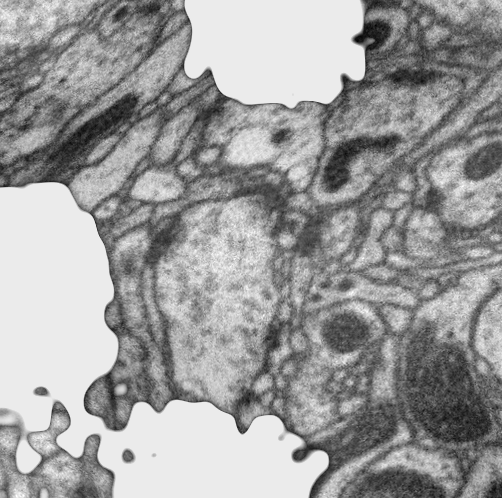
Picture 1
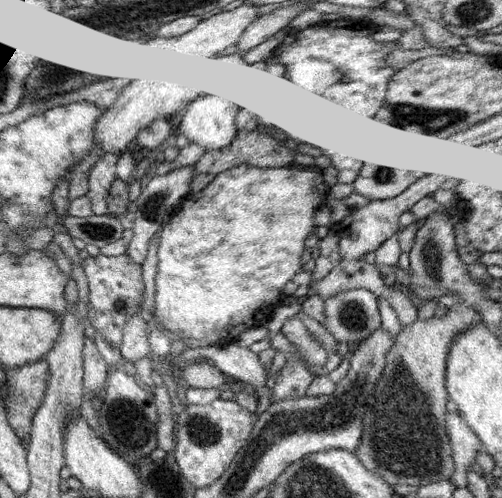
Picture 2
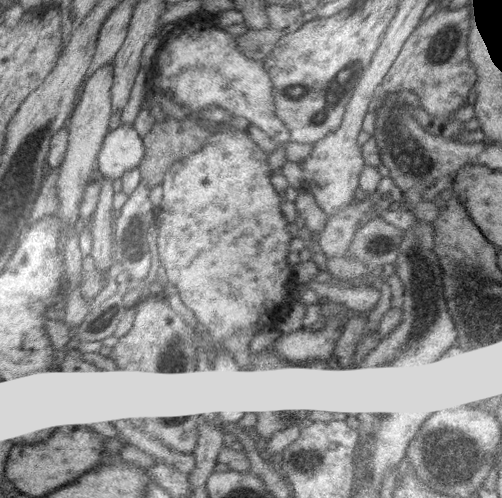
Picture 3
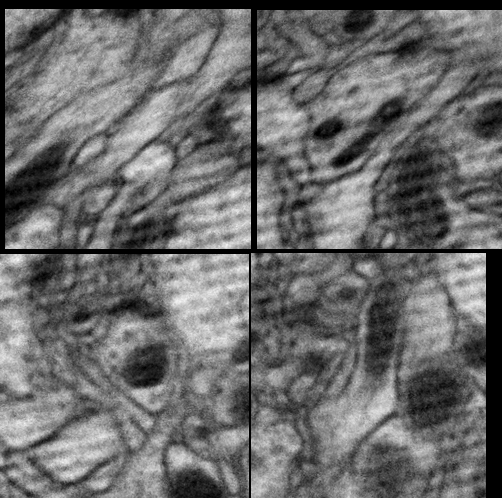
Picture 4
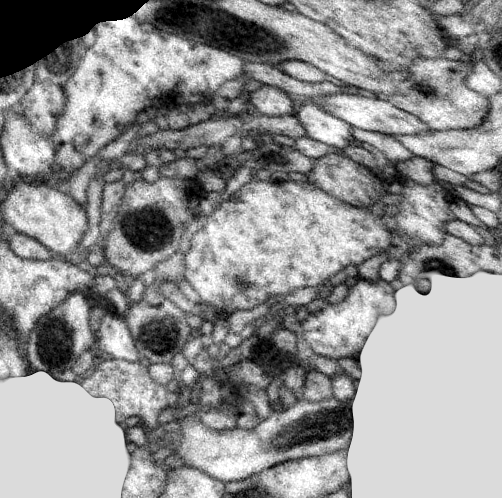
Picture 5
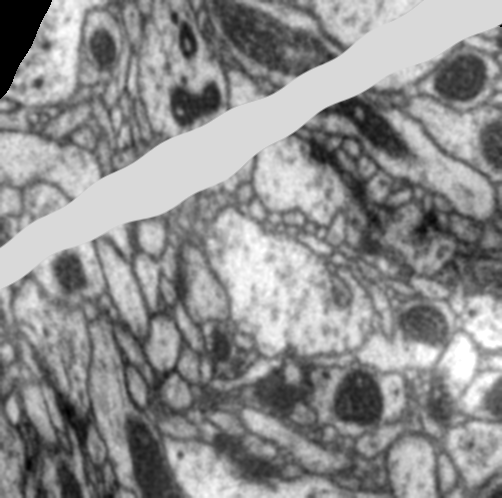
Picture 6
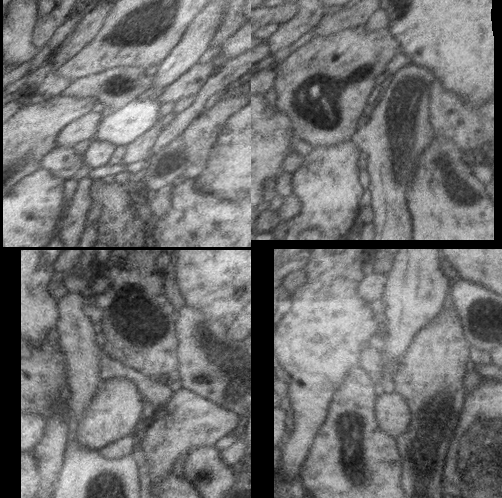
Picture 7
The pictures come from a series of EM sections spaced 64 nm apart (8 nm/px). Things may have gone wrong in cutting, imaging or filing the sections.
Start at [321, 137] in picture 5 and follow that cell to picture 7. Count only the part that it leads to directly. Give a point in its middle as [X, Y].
[122, 127]

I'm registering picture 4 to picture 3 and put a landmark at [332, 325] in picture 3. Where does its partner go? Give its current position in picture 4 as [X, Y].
[291, 365]

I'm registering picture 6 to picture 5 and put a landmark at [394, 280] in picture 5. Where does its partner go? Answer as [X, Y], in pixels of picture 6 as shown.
[245, 183]

